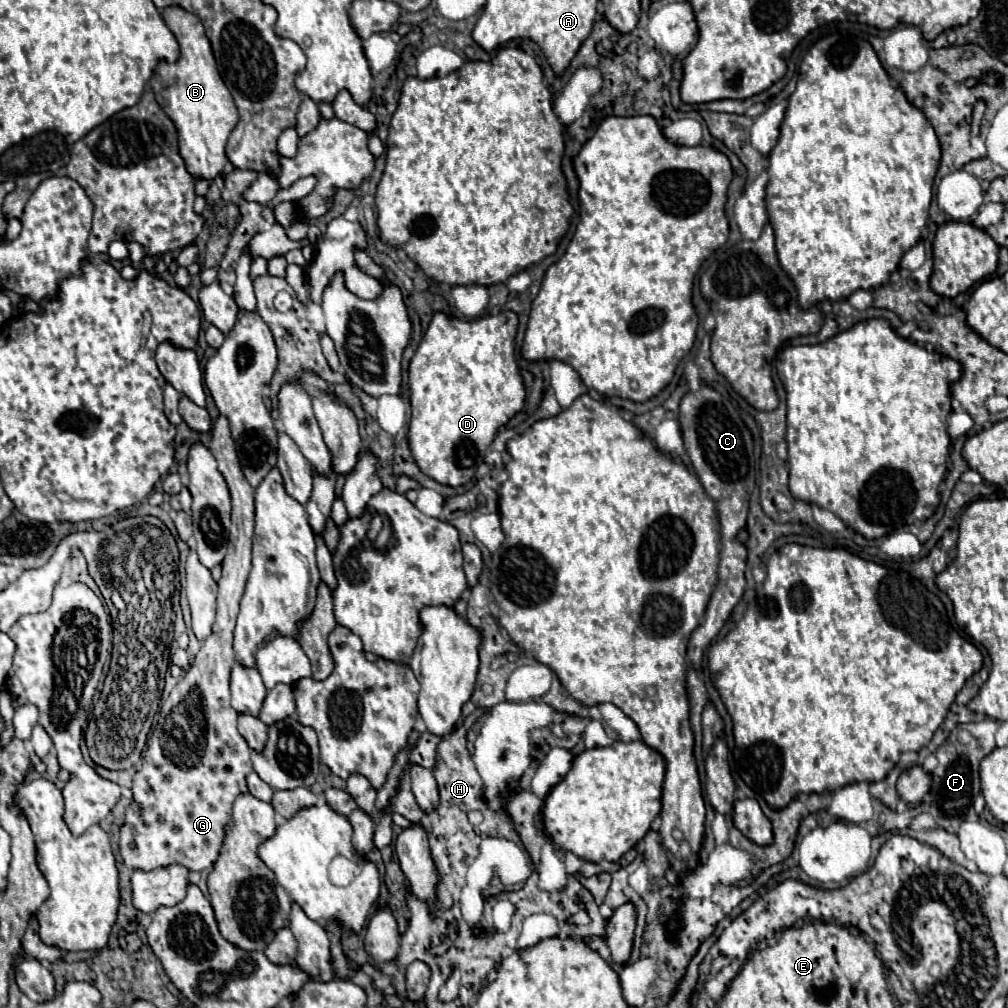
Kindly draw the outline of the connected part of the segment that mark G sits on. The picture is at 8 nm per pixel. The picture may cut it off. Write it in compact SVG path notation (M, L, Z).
M219 416L217 422L213 424L211 434L213 434L211 450L219 462L219 470L225 476L233 500L233 512L231 512L233 524L231 524L227 554L223 558L223 576L219 580L217 622L213 624L211 636L205 640L203 648L195 656L187 674L171 690L169 698L161 704L157 728L149 734L147 748L143 752L141 770L133 776L133 802L129 804L129 810L125 810L125 822L119 830L119 852L123 856L125 866L145 872L169 864L179 864L195 872L211 868L219 856L225 826L231 820L231 806L239 794L247 792L245 776L253 770L249 758L251 750L245 738L237 730L237 712L229 704L229 674L235 662L233 626L237 620L237 606L241 602L241 594L245 592L245 582L251 570L251 544L253 544L253 528L255 528L253 488L249 486L249 482L245 480L239 468L235 442L229 430L229 420L225 416Z

